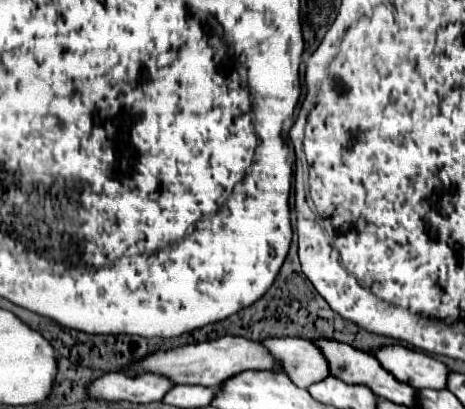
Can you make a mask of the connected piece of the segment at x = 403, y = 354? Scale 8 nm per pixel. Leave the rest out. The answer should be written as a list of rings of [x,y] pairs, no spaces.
[[[393,344],[393,346],[375,348],[373,356],[399,382],[405,382],[417,390],[419,388],[439,388],[439,390],[445,388],[449,368],[423,352],[415,352],[401,344]]]

